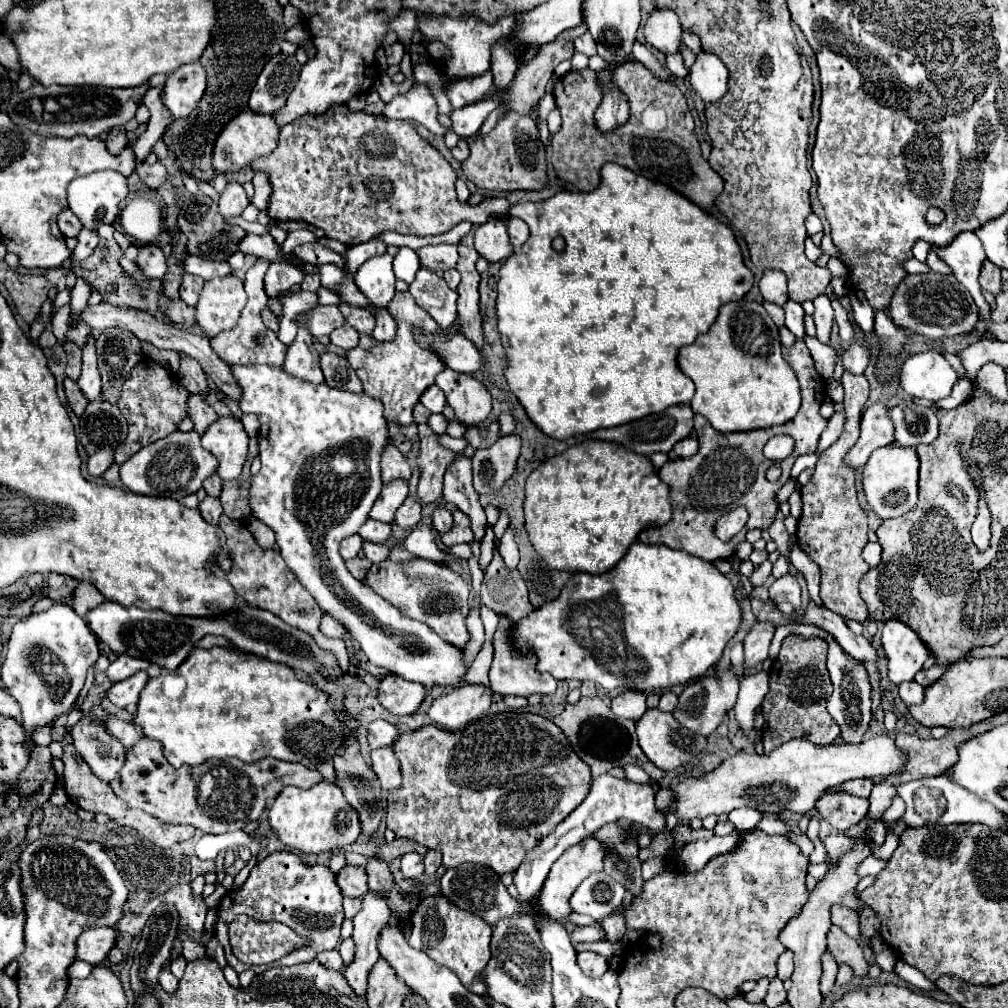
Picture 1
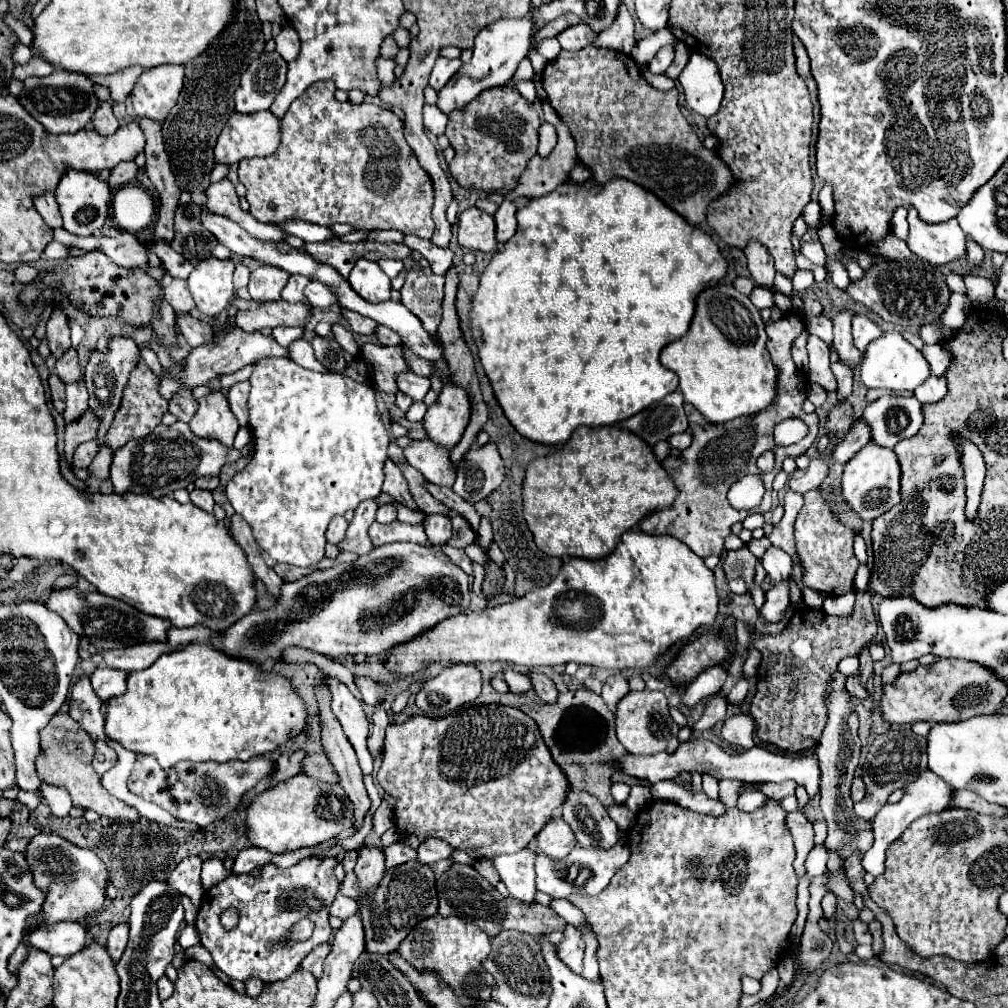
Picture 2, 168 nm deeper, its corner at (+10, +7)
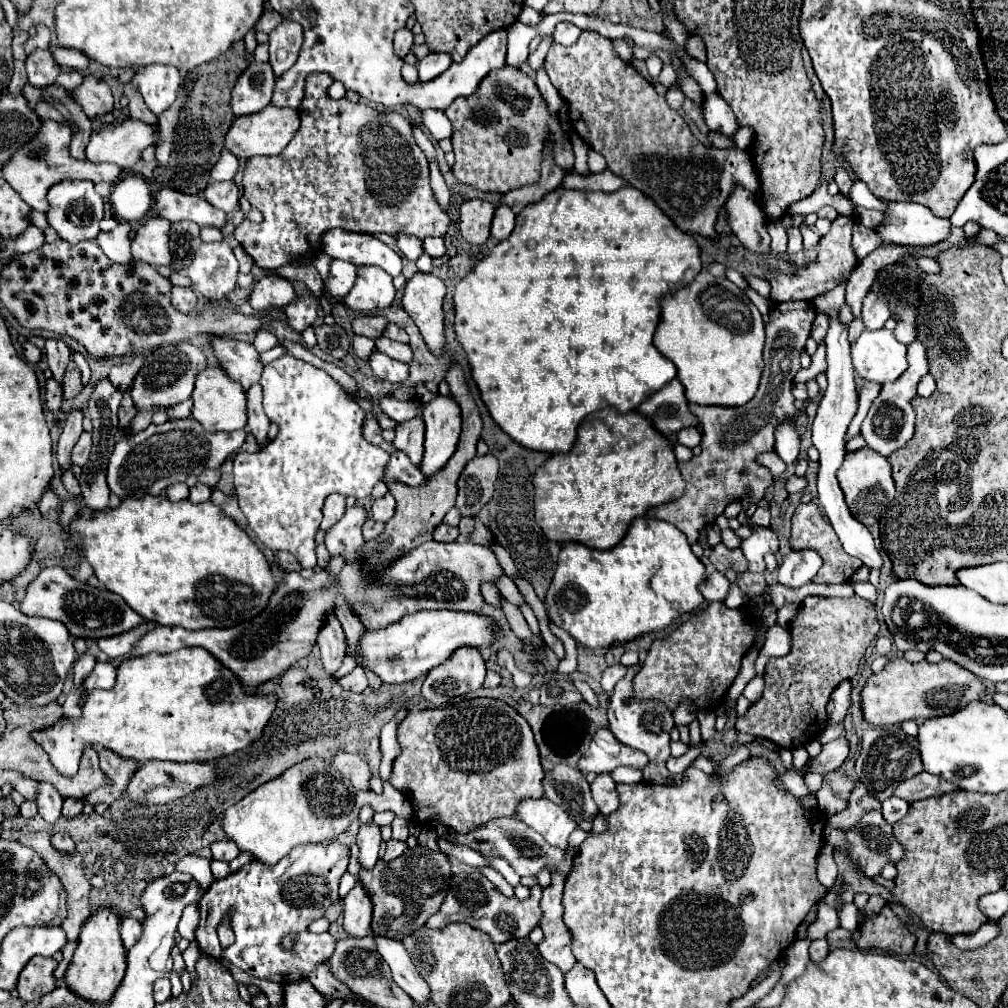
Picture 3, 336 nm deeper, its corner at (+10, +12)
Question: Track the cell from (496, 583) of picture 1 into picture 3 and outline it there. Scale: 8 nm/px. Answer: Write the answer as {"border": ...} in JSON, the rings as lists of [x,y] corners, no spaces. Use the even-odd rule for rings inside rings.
{"border":[[[395,450],[391,454],[389,464],[385,466],[385,476],[381,478],[381,482],[385,482],[385,486],[389,486],[391,482],[401,482],[405,486],[419,486],[423,478],[421,478],[421,472],[417,470],[419,468],[413,466],[401,450]]]}

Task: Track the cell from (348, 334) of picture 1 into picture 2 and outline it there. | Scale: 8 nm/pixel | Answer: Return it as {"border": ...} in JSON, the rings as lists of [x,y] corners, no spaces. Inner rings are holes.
{"border":[[[335,323],[335,325],[331,327],[331,333],[333,333],[335,341],[337,341],[347,353],[351,353],[353,357],[359,353],[359,345],[357,345],[357,341],[353,339],[353,333],[351,333],[343,323]]]}

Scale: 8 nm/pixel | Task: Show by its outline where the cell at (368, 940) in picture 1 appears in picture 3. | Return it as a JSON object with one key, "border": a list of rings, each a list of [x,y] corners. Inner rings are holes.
{"border":[[[373,820],[367,824],[361,824],[359,834],[357,834],[357,846],[361,850],[359,854],[361,866],[373,868],[381,850],[381,826],[375,824]]]}

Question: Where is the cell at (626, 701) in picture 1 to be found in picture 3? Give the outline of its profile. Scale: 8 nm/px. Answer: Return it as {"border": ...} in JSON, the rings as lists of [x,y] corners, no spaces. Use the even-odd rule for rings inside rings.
{"border":[[[615,664],[615,666],[609,666],[605,672],[603,672],[603,678],[601,678],[601,686],[605,690],[605,694],[611,694],[613,686],[627,674],[627,668],[623,664]]]}

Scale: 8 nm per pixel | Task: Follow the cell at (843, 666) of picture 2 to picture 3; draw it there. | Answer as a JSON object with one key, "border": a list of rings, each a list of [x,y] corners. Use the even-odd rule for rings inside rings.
{"border":[[[849,680],[841,682],[835,692],[831,694],[831,700],[827,704],[827,712],[829,712],[829,724],[827,726],[835,726],[835,724],[841,724],[847,716],[847,710],[849,710]]]}

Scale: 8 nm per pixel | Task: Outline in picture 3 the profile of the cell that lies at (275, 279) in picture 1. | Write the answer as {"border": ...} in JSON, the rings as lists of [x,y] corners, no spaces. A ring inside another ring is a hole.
{"border":[[[271,274],[263,276],[257,286],[253,288],[249,296],[249,304],[253,310],[259,312],[271,312],[271,310],[285,310],[287,304],[291,304],[297,298],[293,284]]]}

